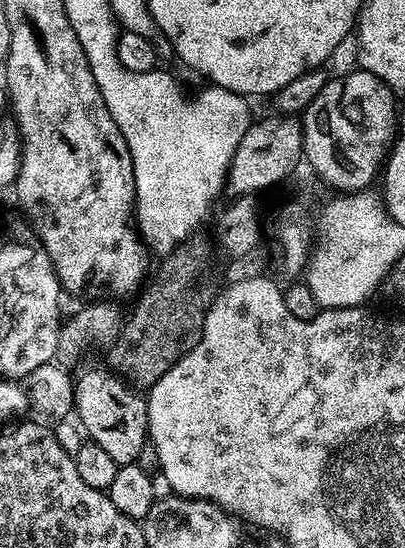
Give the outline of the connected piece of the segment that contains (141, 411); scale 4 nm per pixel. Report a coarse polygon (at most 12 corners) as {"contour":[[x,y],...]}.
{"contour":[[101,367],[77,378],[76,417],[119,467],[148,443],[145,396]]}

